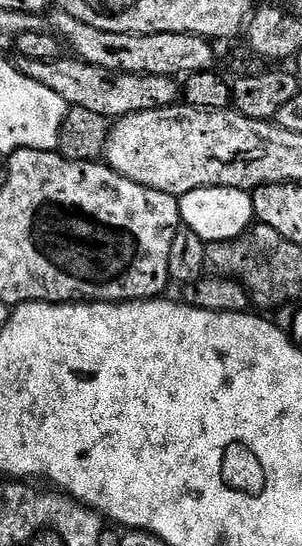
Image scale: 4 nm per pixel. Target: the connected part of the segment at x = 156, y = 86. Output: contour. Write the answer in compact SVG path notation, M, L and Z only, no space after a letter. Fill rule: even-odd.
M17 56L16 70L42 87L50 87L54 95L62 95L69 107L86 107L86 111L95 111L109 119L119 119L131 113L165 109L177 104L182 97L182 85L175 77L158 75L145 77L139 73L112 73L100 65L91 65L79 59L61 59L59 61L39 61Z

